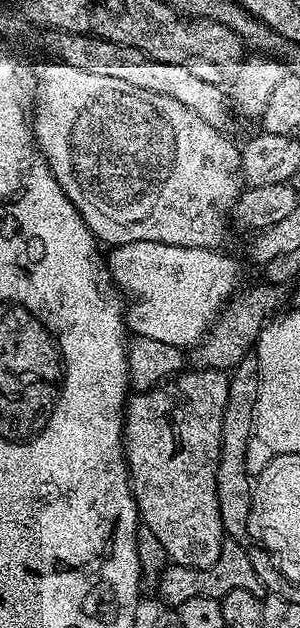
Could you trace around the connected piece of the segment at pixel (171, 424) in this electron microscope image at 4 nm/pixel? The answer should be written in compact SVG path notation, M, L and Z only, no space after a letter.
M197 369L176 374L153 390L135 393L126 404L122 436L126 464L130 467L130 486L134 489L141 525L164 544L166 557L173 565L206 570L216 564L224 541L216 476L230 380L225 370Z

